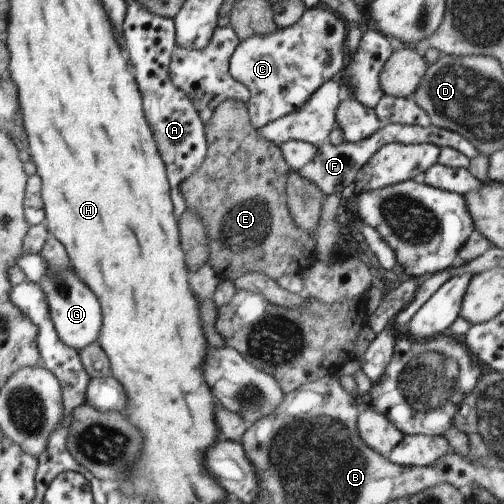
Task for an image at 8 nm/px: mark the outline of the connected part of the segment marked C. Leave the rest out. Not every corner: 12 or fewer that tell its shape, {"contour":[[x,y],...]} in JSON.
{"contour":[[317,4],[238,42],[228,73],[256,129],[343,70],[345,24]]}

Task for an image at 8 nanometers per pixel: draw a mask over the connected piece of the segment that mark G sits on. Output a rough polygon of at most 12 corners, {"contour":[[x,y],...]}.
{"contour":[[47,237],[39,256],[57,338],[76,351],[101,328],[97,298],[71,274],[65,250]]}

